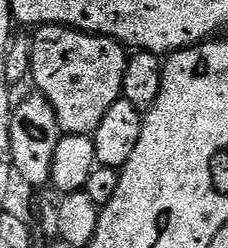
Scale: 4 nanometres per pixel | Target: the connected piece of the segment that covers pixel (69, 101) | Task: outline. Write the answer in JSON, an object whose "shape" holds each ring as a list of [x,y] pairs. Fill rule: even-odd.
{"shape":[[[43,25],[38,28],[35,35],[35,44],[31,47],[31,79],[35,82],[34,90],[38,94],[44,95],[53,105],[53,113],[57,113],[57,125],[64,135],[89,135],[94,136],[97,125],[101,125],[101,120],[105,118],[105,113],[115,104],[123,93],[123,78],[125,77],[125,65],[129,58],[128,48],[124,47],[115,39],[107,39],[104,35],[87,35],[84,31],[74,31],[71,27],[60,27],[58,25]]]}

